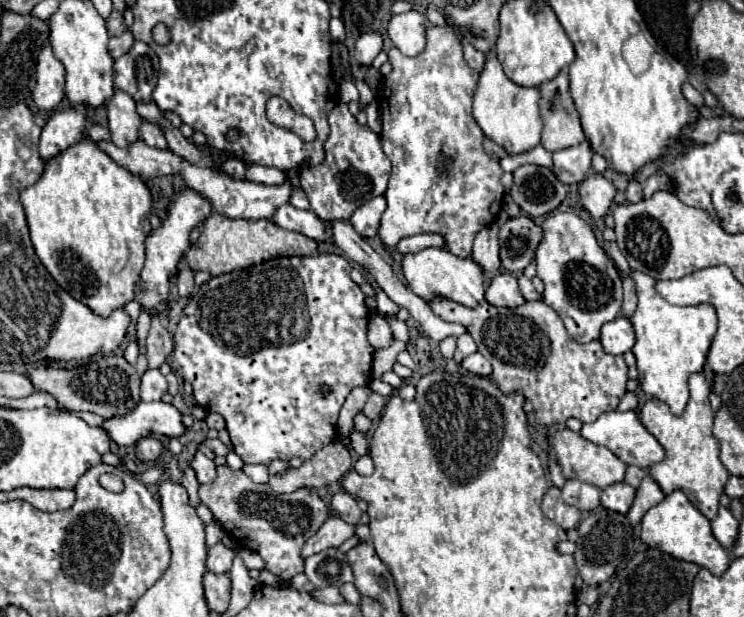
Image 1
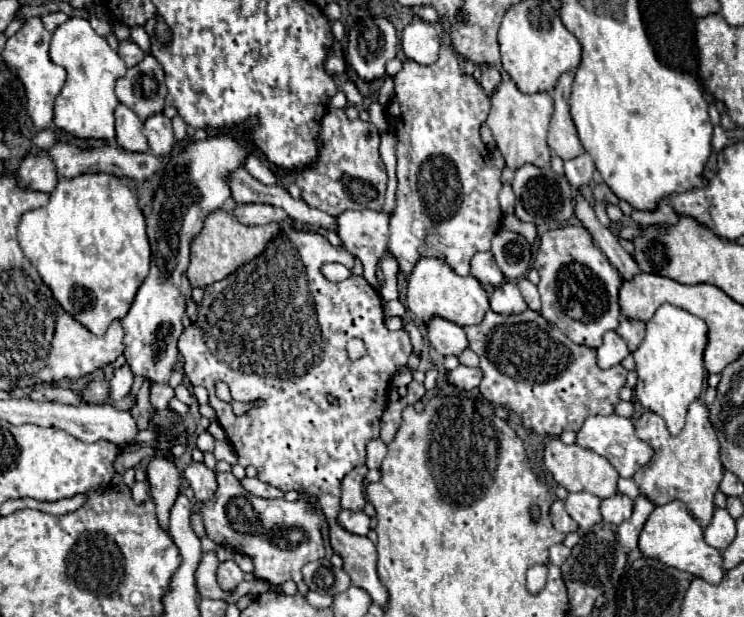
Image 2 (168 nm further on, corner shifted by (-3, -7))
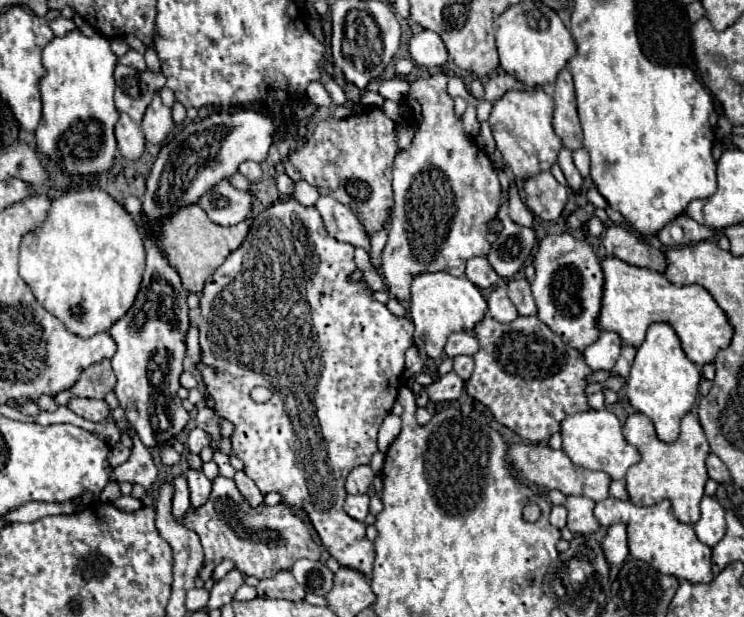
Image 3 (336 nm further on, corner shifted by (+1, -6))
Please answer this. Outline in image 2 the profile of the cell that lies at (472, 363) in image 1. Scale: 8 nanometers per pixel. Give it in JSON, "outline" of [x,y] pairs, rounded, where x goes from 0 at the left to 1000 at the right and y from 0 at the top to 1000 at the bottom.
{"outline":[[[614,593],[601,606],[601,619],[614,626],[617,632],[633,632],[641,629],[647,619],[649,606],[644,596],[630,596],[630,593]]]}

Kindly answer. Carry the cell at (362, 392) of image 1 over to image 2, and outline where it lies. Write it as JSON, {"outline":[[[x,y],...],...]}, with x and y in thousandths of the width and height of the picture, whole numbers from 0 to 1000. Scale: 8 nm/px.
{"outline":[[[480,755],[472,762],[458,784],[458,823],[466,827],[488,827],[493,817],[491,807],[491,771],[493,771],[493,755]]]}

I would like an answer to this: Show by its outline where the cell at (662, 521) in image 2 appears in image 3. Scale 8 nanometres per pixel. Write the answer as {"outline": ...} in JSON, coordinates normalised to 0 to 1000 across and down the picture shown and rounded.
{"outline":[[[816,806],[816,809],[810,809],[810,812],[805,812],[800,818],[800,838],[813,854],[819,854],[824,848],[835,848],[835,844],[843,848],[845,896],[853,900],[853,903],[870,900],[870,906],[862,906],[862,909],[875,912],[883,925],[888,925],[894,932],[907,932],[910,938],[921,938],[921,942],[929,942],[929,945],[956,945],[956,938],[958,938],[958,929],[956,929],[956,890],[937,874],[934,861],[926,851],[910,844],[899,812],[888,812],[883,818],[875,818],[875,822],[859,822],[859,818],[848,815],[848,812],[835,812],[835,809],[827,809],[827,806]]]}

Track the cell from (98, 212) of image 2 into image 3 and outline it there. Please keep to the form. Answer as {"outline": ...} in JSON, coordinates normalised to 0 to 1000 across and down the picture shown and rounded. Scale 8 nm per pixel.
{"outline":[[[130,300],[93,306],[71,323],[60,358],[50,371],[36,374],[28,391],[26,446],[50,478],[50,488],[106,546],[125,546],[136,536],[147,536],[149,527],[171,507],[190,465],[192,439],[195,397],[190,371],[181,365],[171,339]]]}

